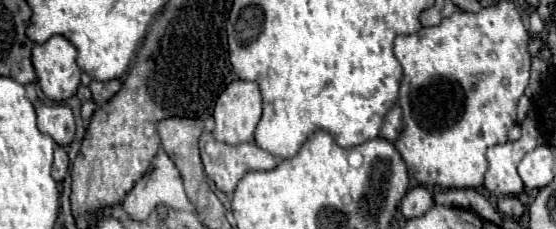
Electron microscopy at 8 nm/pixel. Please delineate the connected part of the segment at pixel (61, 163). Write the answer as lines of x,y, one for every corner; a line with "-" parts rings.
55,146
55,162
53,162
53,178
57,182
63,180
65,172
69,168
69,158
67,158
67,152
63,150
63,146

